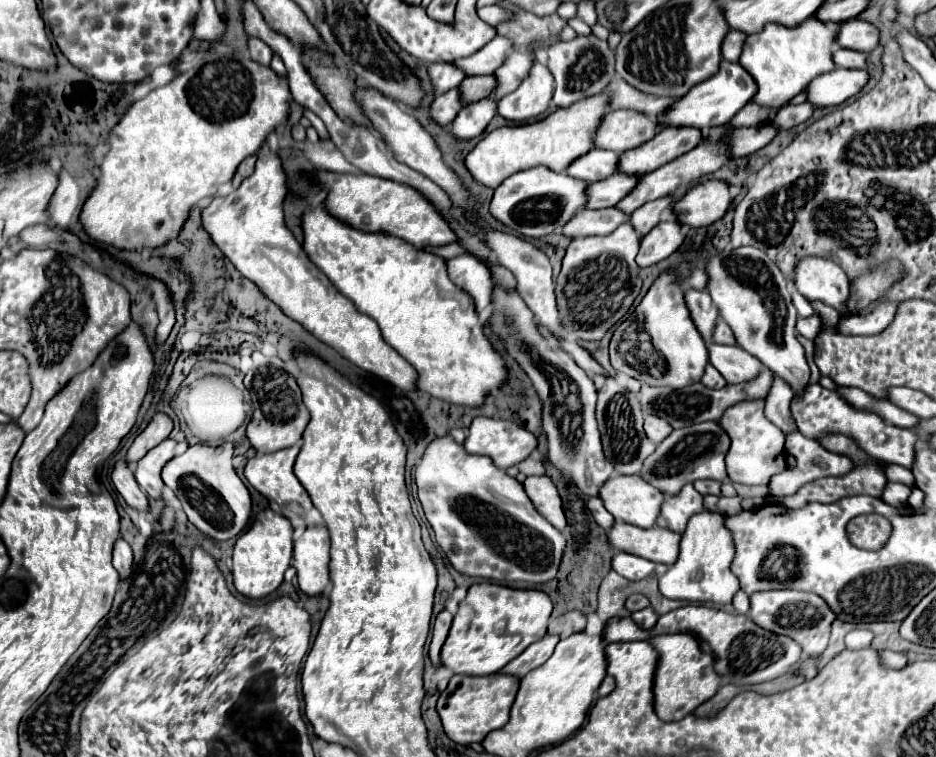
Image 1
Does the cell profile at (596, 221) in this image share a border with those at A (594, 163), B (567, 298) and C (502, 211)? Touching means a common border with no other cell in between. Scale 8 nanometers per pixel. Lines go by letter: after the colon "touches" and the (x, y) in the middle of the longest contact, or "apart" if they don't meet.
A: apart
B: touches (600, 235)
C: touches (571, 218)

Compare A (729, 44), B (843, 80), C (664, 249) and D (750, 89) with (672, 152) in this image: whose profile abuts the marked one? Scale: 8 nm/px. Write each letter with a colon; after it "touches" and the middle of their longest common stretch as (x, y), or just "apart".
A: apart
B: apart
C: apart
D: touches (684, 126)

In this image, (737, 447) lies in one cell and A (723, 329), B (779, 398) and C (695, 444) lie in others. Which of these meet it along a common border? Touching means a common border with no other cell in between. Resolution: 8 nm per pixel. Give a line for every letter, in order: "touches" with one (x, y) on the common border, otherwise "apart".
A: apart
B: touches (771, 420)
C: touches (728, 447)

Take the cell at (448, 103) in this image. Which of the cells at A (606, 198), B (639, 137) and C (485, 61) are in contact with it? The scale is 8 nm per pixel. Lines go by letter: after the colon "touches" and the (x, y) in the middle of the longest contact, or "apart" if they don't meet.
A: apart
B: apart
C: apart

